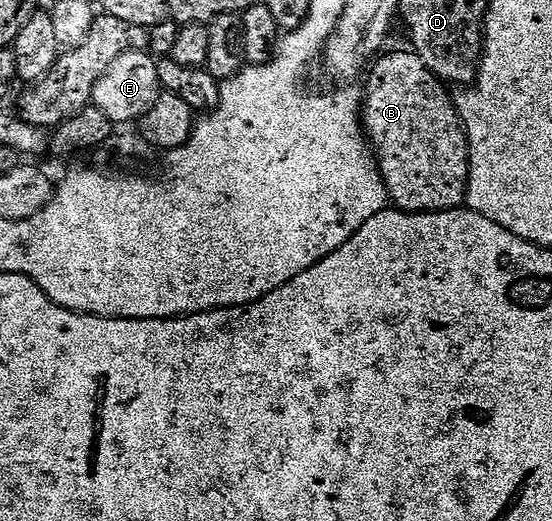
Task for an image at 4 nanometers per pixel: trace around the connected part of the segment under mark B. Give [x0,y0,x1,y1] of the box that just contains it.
[360,51,470,213]

